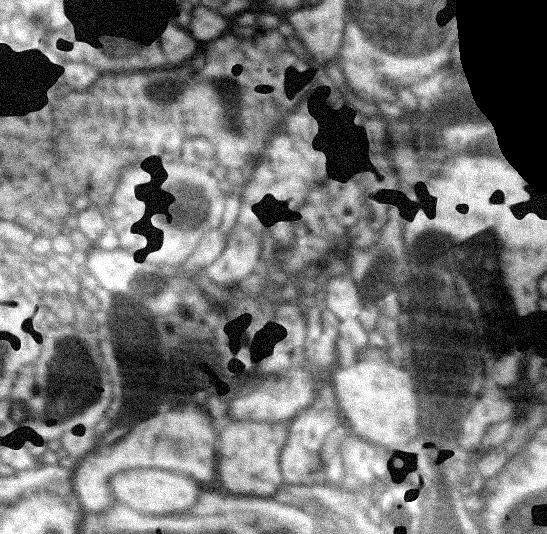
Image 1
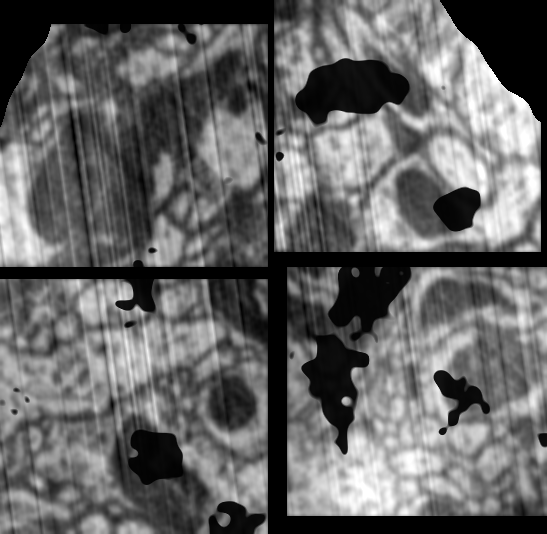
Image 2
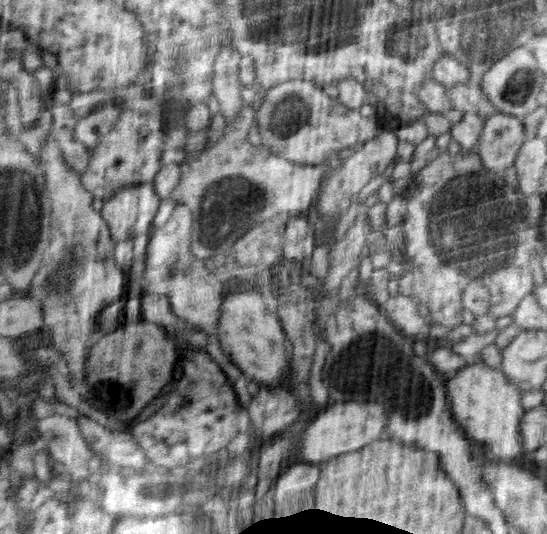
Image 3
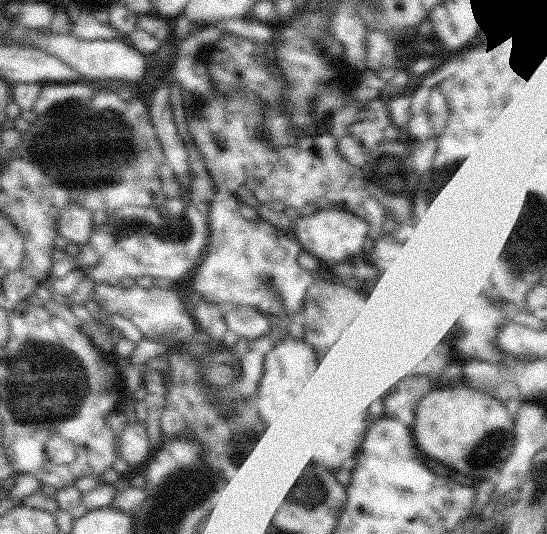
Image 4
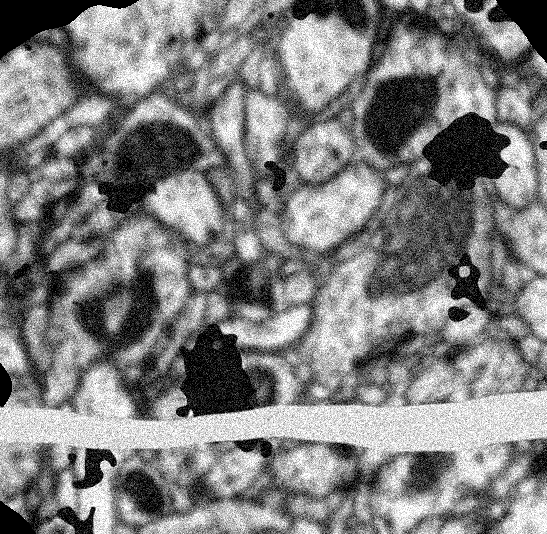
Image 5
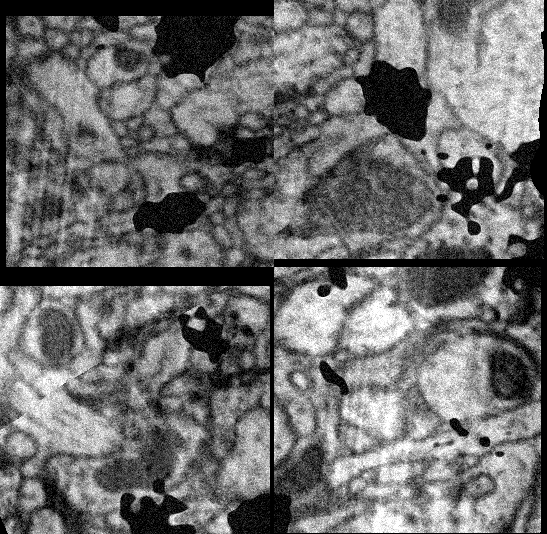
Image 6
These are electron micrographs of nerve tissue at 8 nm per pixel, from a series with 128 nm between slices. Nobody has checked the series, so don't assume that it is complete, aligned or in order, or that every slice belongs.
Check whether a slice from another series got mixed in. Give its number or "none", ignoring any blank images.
none

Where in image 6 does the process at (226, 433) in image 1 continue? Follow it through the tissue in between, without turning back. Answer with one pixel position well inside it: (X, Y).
(311, 320)

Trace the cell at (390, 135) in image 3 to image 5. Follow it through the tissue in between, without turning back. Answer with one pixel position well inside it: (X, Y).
(431, 257)

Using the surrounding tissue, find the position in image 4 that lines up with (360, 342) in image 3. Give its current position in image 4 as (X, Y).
(185, 458)

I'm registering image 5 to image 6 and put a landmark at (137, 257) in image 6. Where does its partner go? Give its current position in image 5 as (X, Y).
(235, 467)

